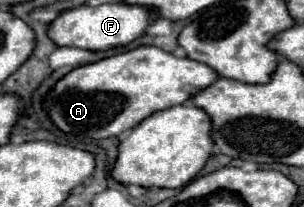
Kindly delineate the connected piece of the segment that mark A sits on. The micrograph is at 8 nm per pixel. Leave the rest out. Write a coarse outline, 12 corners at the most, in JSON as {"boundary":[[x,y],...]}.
{"boundary":[[138,46],[66,74],[46,110],[100,140],[218,78]]}

